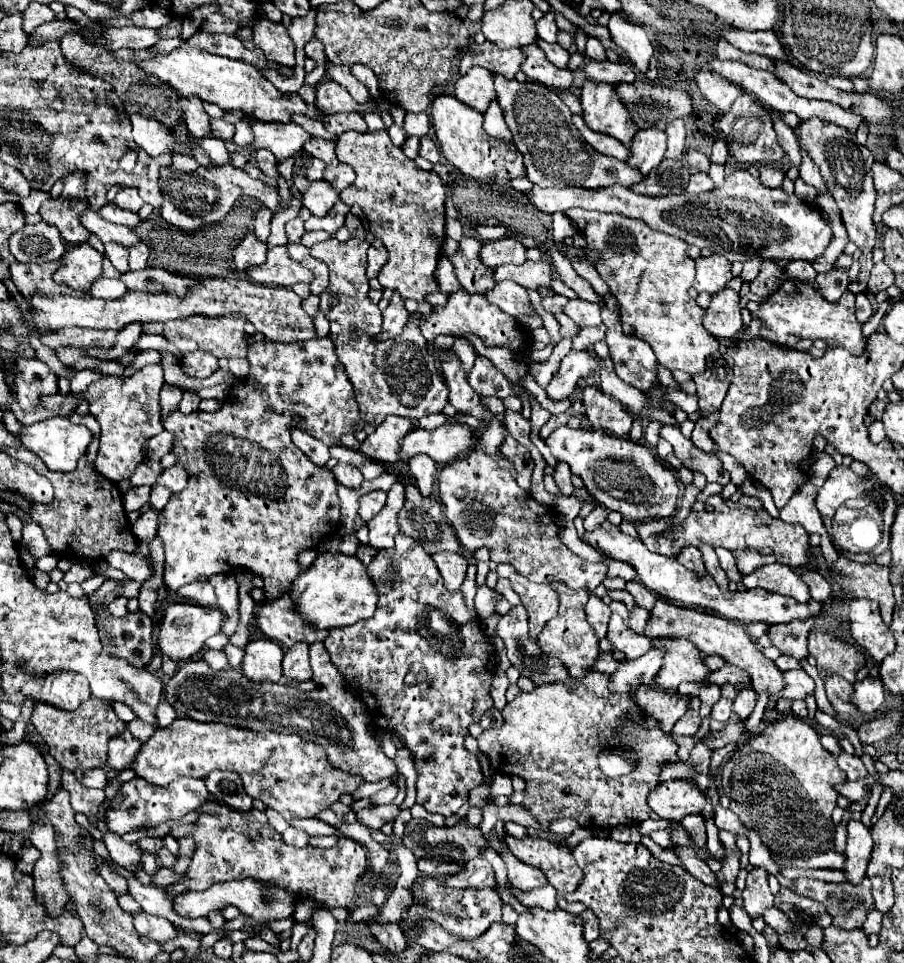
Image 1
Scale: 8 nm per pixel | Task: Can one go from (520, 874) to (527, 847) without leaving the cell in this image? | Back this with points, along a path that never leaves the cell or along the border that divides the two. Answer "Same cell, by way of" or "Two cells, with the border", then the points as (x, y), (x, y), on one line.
Two cells, with the border (505, 846), (509, 848), (509, 851), (519, 861), (523, 861), (524, 864), (534, 865), (536, 868), (541, 868), (547, 876), (549, 884)

